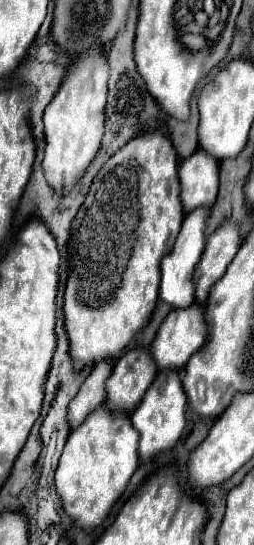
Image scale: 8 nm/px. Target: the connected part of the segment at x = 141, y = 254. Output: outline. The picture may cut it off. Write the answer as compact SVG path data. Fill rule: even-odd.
M149 131L149 133L143 133L143 135L137 135L133 137L133 141L127 141L115 155L111 155L107 159L107 163L99 169L97 177L93 179L93 185L87 193L87 199L85 203L81 205L77 217L73 219L73 225L71 225L71 239L69 239L69 279L67 279L67 289L65 289L65 305L63 305L63 313L65 313L65 329L67 329L67 337L69 337L69 353L71 353L71 359L75 361L75 365L81 369L83 365L89 365L89 363L97 363L97 361L103 361L103 359L117 359L121 357L125 345L133 339L133 335L143 329L155 309L155 301L157 301L157 295L159 295L159 281L161 281L161 273L159 273L159 265L161 265L161 259L163 255L169 253L169 249L173 247L173 241L181 229L181 221L183 221L183 205L181 205L181 199L179 199L179 193L181 193L181 187L179 187L179 179L177 179L177 165L179 165L179 159L177 159L177 153L175 153L175 147L171 143L171 139L161 133L161 131ZM135 177L137 177L137 215L139 219L135 219Z

